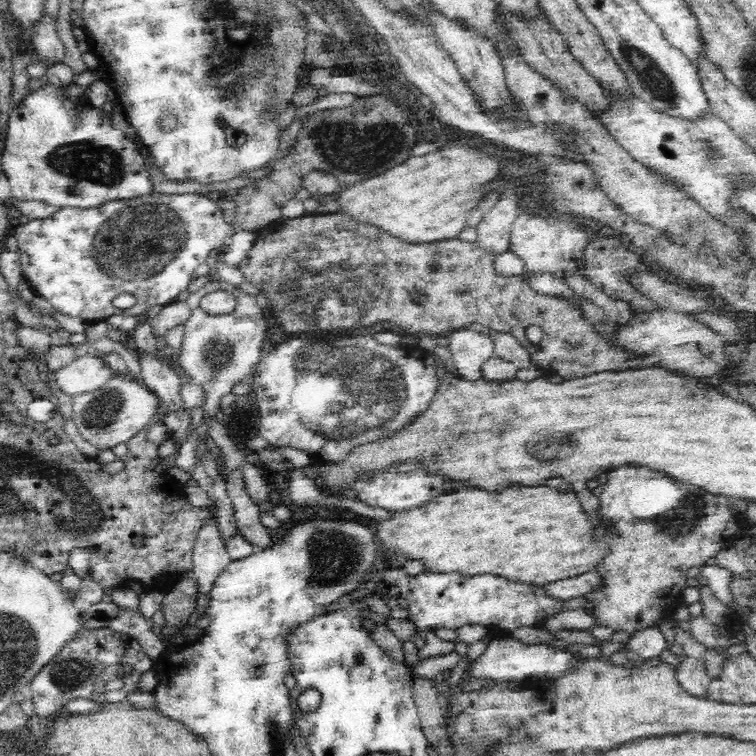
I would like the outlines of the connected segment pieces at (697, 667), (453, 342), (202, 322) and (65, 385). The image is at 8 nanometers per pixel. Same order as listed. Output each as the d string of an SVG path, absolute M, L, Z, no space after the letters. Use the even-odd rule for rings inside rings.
M686 657L676 669L676 680L686 694L696 698L706 698L712 678L706 675L705 664L702 660Z
M469 329L452 331L448 338L454 374L464 380L478 380L482 366L493 357L492 339Z
M228 282L206 283L194 294L187 294L186 301L191 306L191 314L184 324L185 335L182 354L175 357L178 367L188 380L198 383L207 392L205 412L215 414L220 407L220 396L230 392L234 382L251 378L254 366L258 365L264 353L273 343L266 338L272 330L272 324L266 320L267 313L258 304L258 299L248 292L245 293L238 286ZM212 292L228 292L235 297L235 308L224 315L208 315L200 309L200 302L206 294Z
M91 353L55 372L55 378L62 392L75 397L100 390L112 379L112 371L106 367L101 355Z

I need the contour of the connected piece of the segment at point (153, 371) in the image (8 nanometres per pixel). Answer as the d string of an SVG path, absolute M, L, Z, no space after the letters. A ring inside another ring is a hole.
M136 353L141 364L141 376L139 381L142 382L163 404L167 404L170 408L180 408L182 401L178 395L178 384L182 381L182 376L176 375L174 371L163 367L163 364L153 360L153 358L145 358Z

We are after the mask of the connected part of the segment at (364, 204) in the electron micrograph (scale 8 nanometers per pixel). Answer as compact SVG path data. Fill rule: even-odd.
M444 145L440 149L440 152L436 152L436 154L408 157L404 160L404 162L402 162L402 164L389 168L386 172L383 172L378 176L372 176L372 178L366 178L366 180L356 182L356 184L341 187L336 193L334 193L336 199L332 201L336 201L337 212L342 213L342 215L346 215L348 220L376 227L377 229L380 229L384 235L390 235L392 239L398 239L398 241L402 241L410 245L437 243L440 241L454 239L454 236L456 236L456 234L464 228L464 218L466 218L468 210L470 210L470 208L474 208L476 204L484 198L484 194L488 192L486 190L490 184L494 183L497 179L500 173L499 171L497 158L494 156L490 156L489 154L488 156L482 156L482 154L480 154L480 152L476 152L476 150L466 150L464 145ZM481 185L486 185L486 190L479 190Z

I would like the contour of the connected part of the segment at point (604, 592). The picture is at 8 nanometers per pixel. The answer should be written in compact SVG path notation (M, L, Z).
M624 466L624 468L617 468L614 472L610 472L608 474L608 482L606 482L605 488L598 498L600 508L596 510L596 518L594 518L594 524L590 528L590 537L594 539L596 545L604 547L604 554L600 556L600 560L594 562L595 566L589 571L596 573L598 584L592 586L588 592L580 594L586 600L586 604L582 604L582 612L594 616L594 620L596 620L594 626L604 626L604 628L608 628L612 632L624 632L624 634L628 634L630 637L634 636L639 630L656 627L663 619L669 618L672 612L684 604L681 594L684 588L687 587L688 576L686 573L688 569L697 565L704 566L706 560L711 556L716 556L721 548L726 548L726 546L732 546L734 544L737 540L735 531L740 528L750 528L751 525L745 516L739 516L736 512L729 509L727 506L728 497L708 494L702 491L702 489L690 485L676 484L676 481L669 479L668 476L664 476L664 473L652 474L652 472L648 472L648 469L638 470L638 468Z

